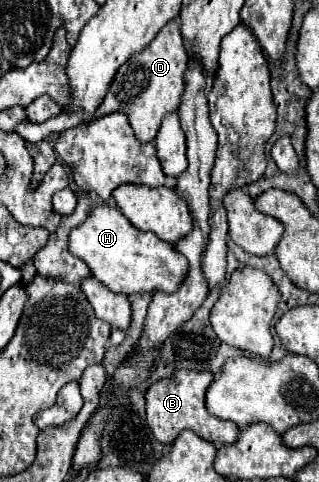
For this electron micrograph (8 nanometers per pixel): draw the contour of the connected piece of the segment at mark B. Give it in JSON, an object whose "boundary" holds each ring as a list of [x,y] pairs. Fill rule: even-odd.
{"boundary":[[[175,371],[171,377],[153,383],[147,389],[147,423],[155,435],[155,439],[159,439],[159,443],[163,445],[171,445],[177,435],[185,429],[195,431],[201,439],[223,447],[223,445],[233,445],[241,431],[239,427],[235,427],[235,423],[231,421],[221,421],[217,417],[211,417],[211,413],[205,407],[205,393],[209,389],[209,385],[215,381],[215,375],[211,371]]]}

